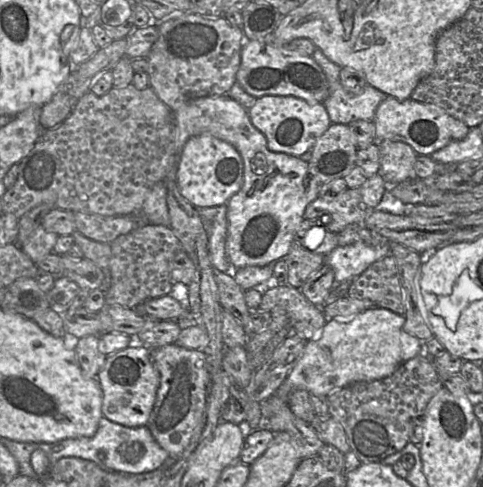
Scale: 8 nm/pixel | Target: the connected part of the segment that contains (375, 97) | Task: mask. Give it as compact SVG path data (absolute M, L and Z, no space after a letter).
M316 48L312 58L322 68L329 86L329 96L323 102L331 123L349 124L355 120L373 121L379 104L388 95L370 86L364 86L360 93L346 90L340 80L341 67L328 59Z

